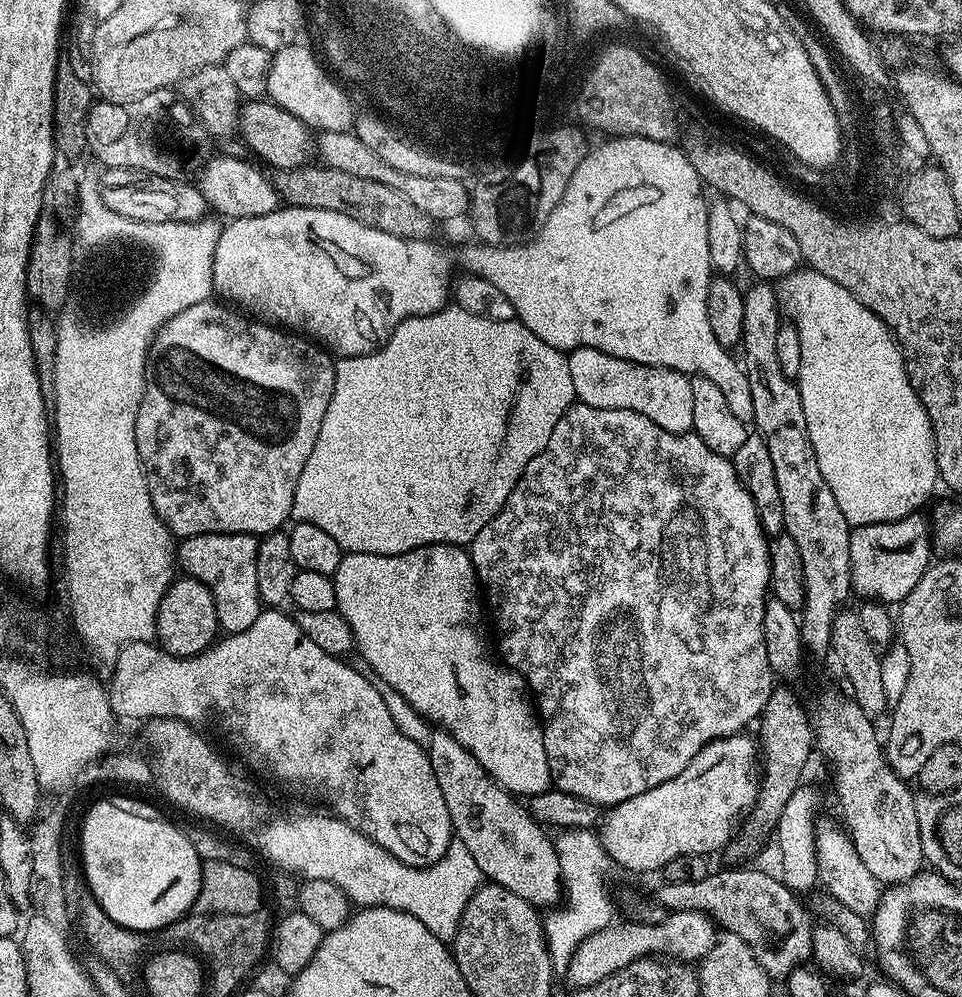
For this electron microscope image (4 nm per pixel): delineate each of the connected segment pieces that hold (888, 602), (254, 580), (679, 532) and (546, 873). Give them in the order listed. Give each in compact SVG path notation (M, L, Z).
M913 514L894 522L862 524L852 528L850 538L852 586L869 601L879 601L885 606L899 605L908 597L910 590L918 586L918 582L933 560L934 545L927 515Z
M198 534L179 541L174 556L187 575L202 582L214 594L218 622L225 633L250 630L262 611L258 594L258 546L260 540L250 534Z
M579 402L573 403L571 408L564 411L564 416L558 422L558 426L554 426L554 434L550 434L548 445L524 467L524 472L518 478L510 498L504 503L504 509L490 523L482 526L482 530L478 530L478 534L470 545L470 555L477 581L482 585L483 591L484 588L488 591L489 602L496 604L496 628L500 631L501 653L499 652L499 655L507 667L518 670L523 676L527 691L531 693L538 705L538 716L544 729L544 745L546 746L546 758L550 762L552 782L555 787L564 792L574 794L578 798L586 798L601 806L615 806L626 802L646 790L654 790L654 786L662 786L662 782L670 782L670 778L678 778L678 774L682 774L682 770L690 766L690 762L699 752L704 751L707 744L720 740L724 736L743 733L747 729L744 727L751 720L753 723L763 712L774 687L774 673L766 658L766 638L764 637L764 606L770 599L772 583L770 537L760 524L754 498L750 498L750 494L744 488L744 483L738 478L736 467L731 459L722 454L714 454L714 450L710 450L710 446L706 446L706 442L702 442L702 438L698 438L695 432L667 432L662 426L650 422L650 418L642 418L642 414L634 414L634 410L602 410Z
M443 730L433 731L426 751L430 766L434 770L434 778L438 778L442 798L446 798L446 810L450 810L455 839L460 840L466 850L470 850L474 862L478 862L481 877L537 906L552 904L556 899L559 901L562 896L562 881L553 837L532 819L527 807L513 793L507 792L503 786L496 783L480 765L478 758L474 758L474 754L470 754L470 750L466 750L466 746L462 746L462 742L458 742L450 733Z

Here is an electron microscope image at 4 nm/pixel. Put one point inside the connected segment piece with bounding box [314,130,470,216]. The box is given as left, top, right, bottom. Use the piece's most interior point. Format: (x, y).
(337, 150)

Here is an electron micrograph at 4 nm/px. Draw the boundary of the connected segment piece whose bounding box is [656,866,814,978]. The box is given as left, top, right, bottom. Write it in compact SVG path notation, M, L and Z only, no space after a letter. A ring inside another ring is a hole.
M732 866L730 870L711 871L706 878L699 882L661 883L661 888L656 894L657 903L663 905L671 912L701 912L709 915L713 921L729 935L742 938L751 948L754 958L759 965L772 978L787 977L788 971L784 968L784 932L802 932L813 930L809 911L800 904L799 897L785 885L784 881L771 878L752 866Z

